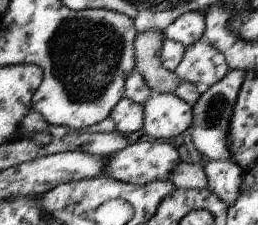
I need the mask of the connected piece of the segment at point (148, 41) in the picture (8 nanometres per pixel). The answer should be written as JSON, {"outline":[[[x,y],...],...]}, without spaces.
{"outline":[[[148,30],[137,33],[136,64],[138,74],[149,84],[152,94],[175,94],[182,81],[175,71],[164,68],[161,61],[163,32]]]}

